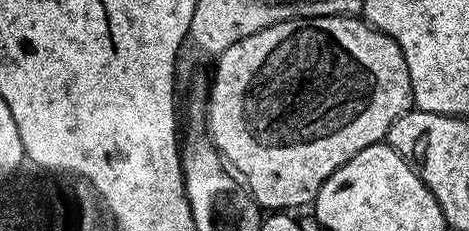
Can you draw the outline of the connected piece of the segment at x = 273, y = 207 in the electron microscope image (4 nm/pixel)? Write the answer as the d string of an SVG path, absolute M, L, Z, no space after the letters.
M360 16L292 18L288 22L279 22L270 28L262 28L262 32L254 32L254 36L246 36L246 40L238 40L238 44L226 48L226 52L218 55L214 65L216 75L212 78L212 87L209 85L206 90L206 133L213 146L220 151L221 158L246 183L246 189L257 206L268 212L292 212L295 211L295 206L315 203L316 193L335 170L358 156L358 152L383 143L390 132L390 124L394 124L398 116L413 109L410 68L406 68L406 56L402 56L402 48L398 48L398 44L390 36L386 36L386 32L375 30Z

